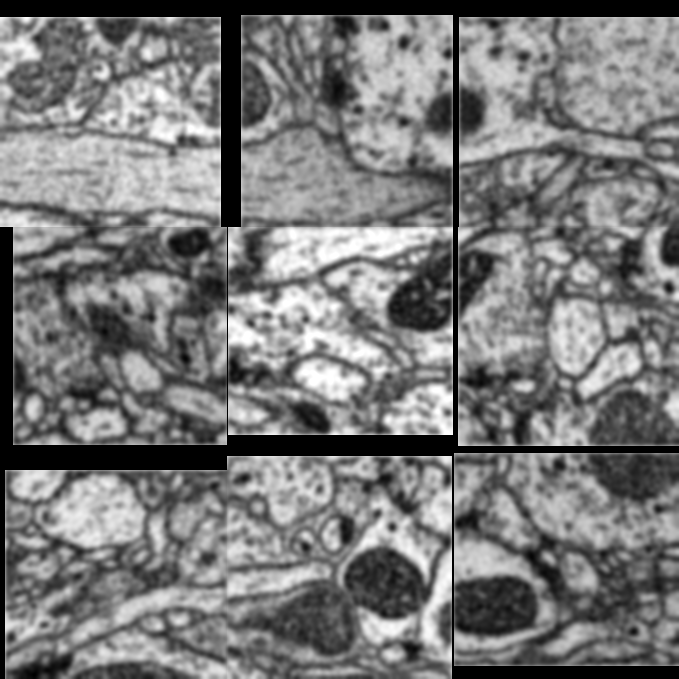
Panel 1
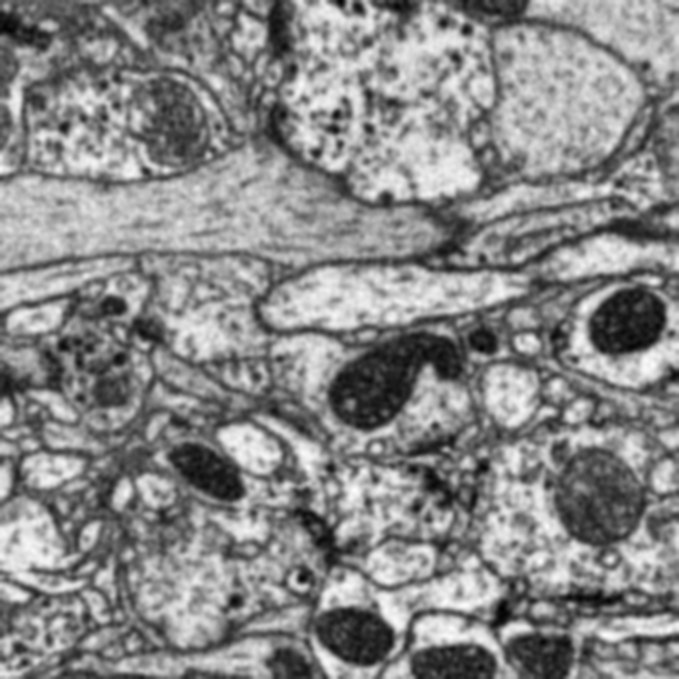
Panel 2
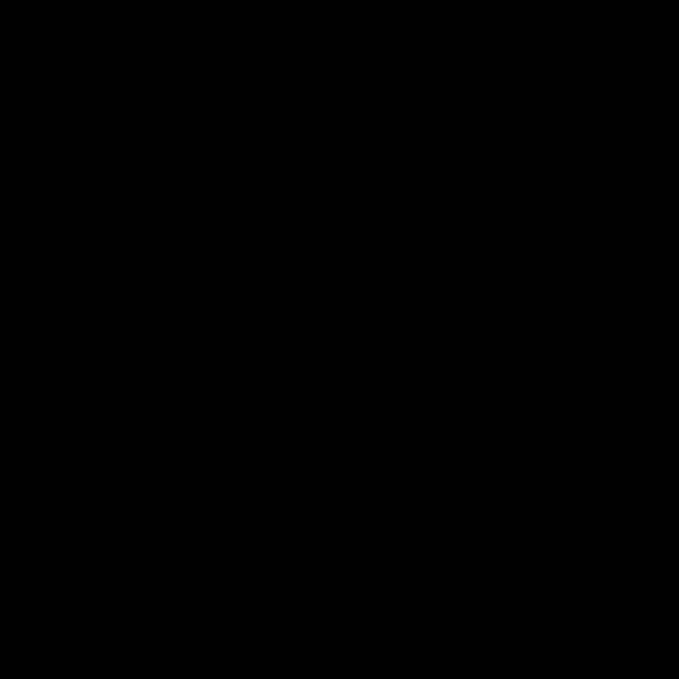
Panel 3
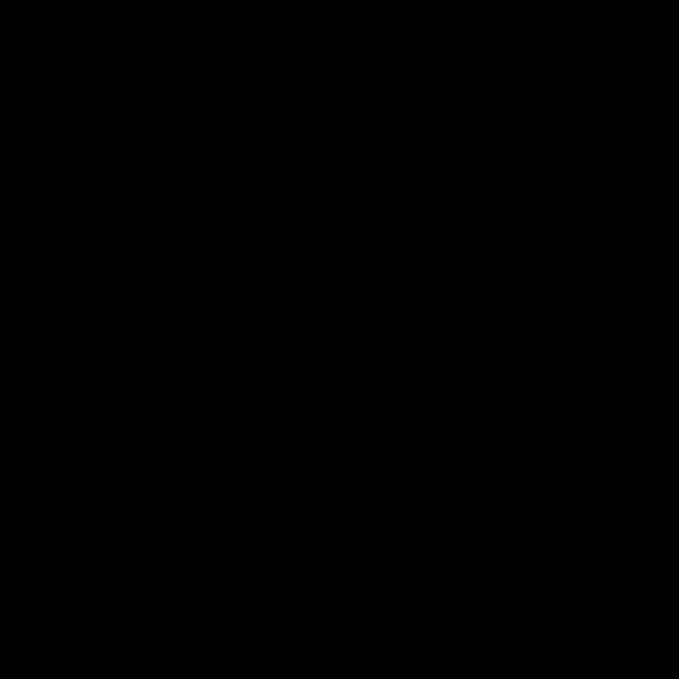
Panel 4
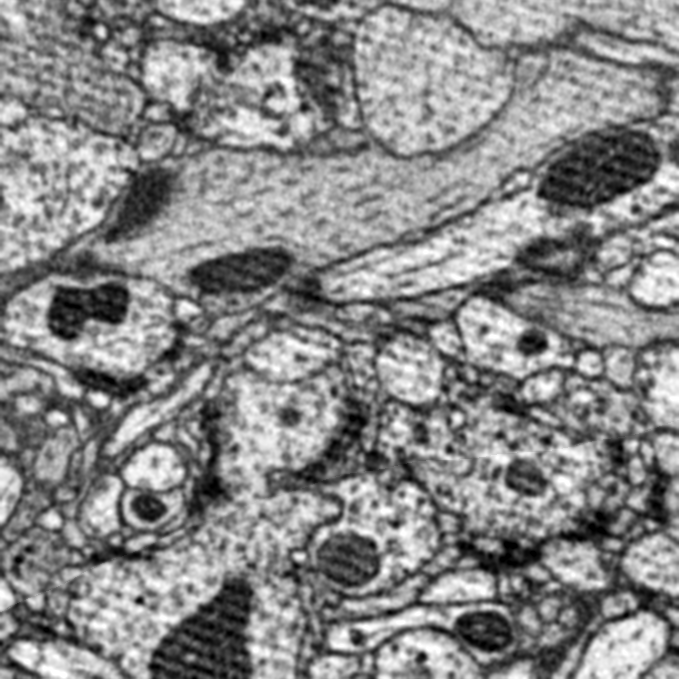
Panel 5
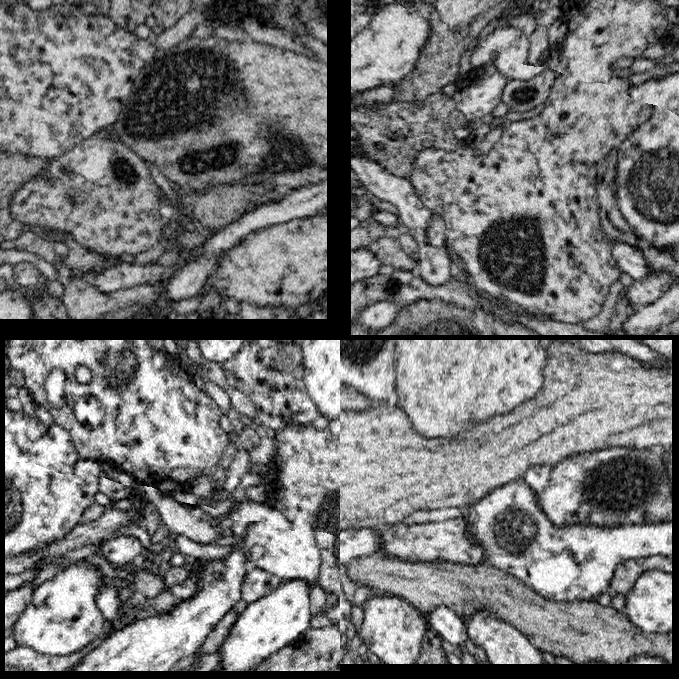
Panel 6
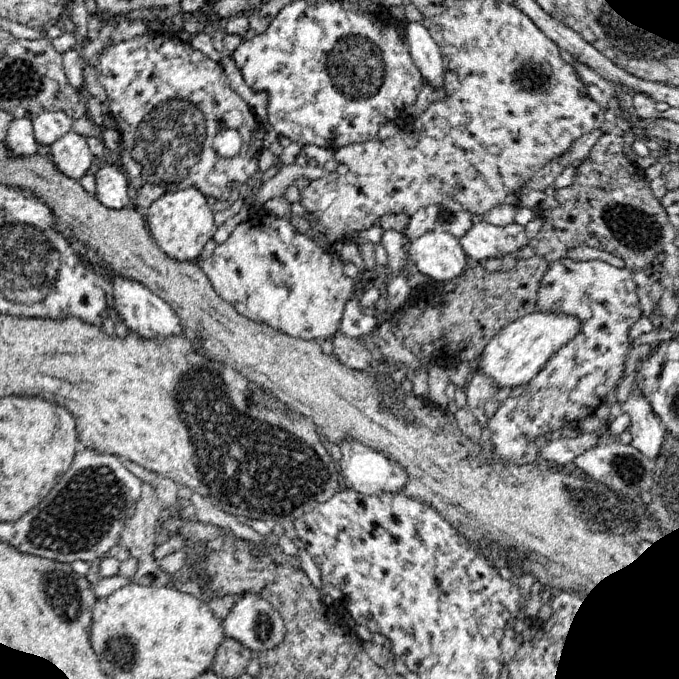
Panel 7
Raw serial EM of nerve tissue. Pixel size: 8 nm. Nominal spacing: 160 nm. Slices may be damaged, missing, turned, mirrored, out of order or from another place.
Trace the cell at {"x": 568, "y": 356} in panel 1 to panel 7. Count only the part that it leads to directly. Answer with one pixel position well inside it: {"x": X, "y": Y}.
{"x": 179, "y": 221}

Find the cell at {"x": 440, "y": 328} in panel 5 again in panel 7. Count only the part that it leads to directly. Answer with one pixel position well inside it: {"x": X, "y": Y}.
{"x": 112, "y": 184}

